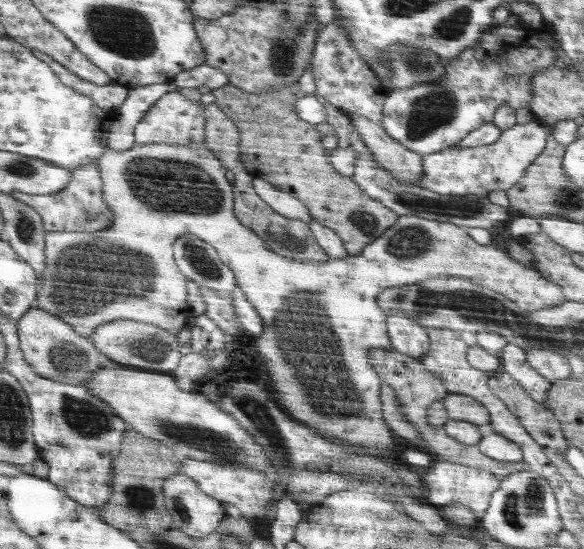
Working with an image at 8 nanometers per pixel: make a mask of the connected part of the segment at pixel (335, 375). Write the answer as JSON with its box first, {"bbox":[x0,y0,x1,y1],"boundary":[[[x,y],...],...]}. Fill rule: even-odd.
{"bbox":[19,142,566,458],"boundary":[[[205,142],[201,145],[135,144],[127,151],[105,150],[97,166],[104,181],[105,204],[113,214],[114,223],[95,234],[77,231],[45,233],[45,264],[42,279],[39,279],[42,288],[36,294],[35,304],[19,319],[20,349],[38,375],[57,382],[81,385],[94,372],[109,366],[110,359],[96,350],[88,336],[111,321],[127,319],[147,323],[177,336],[185,328],[189,316],[185,302],[188,290],[185,290],[181,270],[177,270],[178,263],[172,248],[182,234],[193,234],[216,247],[219,257],[235,275],[237,286],[259,311],[264,321],[264,332],[254,336],[253,340],[257,340],[255,346],[267,366],[269,378],[273,380],[275,396],[283,412],[287,410],[285,413],[298,423],[305,424],[331,442],[343,443],[343,446],[350,444],[355,452],[384,458],[395,452],[395,438],[383,417],[383,384],[371,366],[369,352],[396,351],[388,335],[387,318],[377,303],[377,297],[385,289],[416,285],[433,277],[463,277],[496,290],[527,312],[559,306],[566,301],[562,286],[546,279],[538,270],[523,266],[495,243],[477,244],[465,230],[453,223],[414,215],[399,216],[395,225],[359,254],[348,254],[342,259],[329,257],[322,263],[285,258],[285,255],[269,250],[256,231],[236,218],[236,212],[233,212],[234,190],[225,178],[226,168],[221,163],[219,155]],[[293,314],[297,314],[295,320],[309,318],[311,322],[323,324],[325,330],[321,326],[297,326],[297,330],[313,330],[317,334],[295,334],[293,326],[289,326],[293,322]]]}

